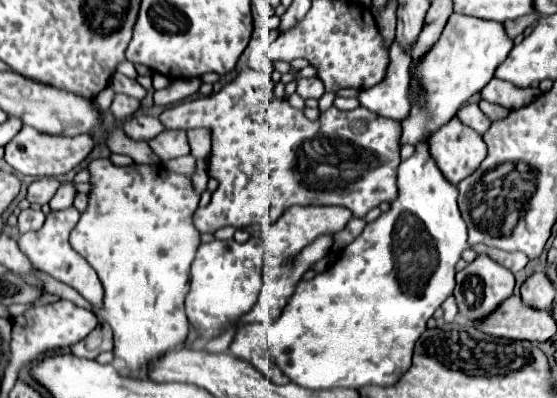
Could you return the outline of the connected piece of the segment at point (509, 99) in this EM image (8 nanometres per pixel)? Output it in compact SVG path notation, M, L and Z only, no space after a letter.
M492 78L482 88L480 96L488 102L496 102L496 104L502 104L510 110L516 110L516 108L536 100L536 96L540 96L540 90L538 88L516 88L516 86L510 86L506 82L502 82L502 80Z

